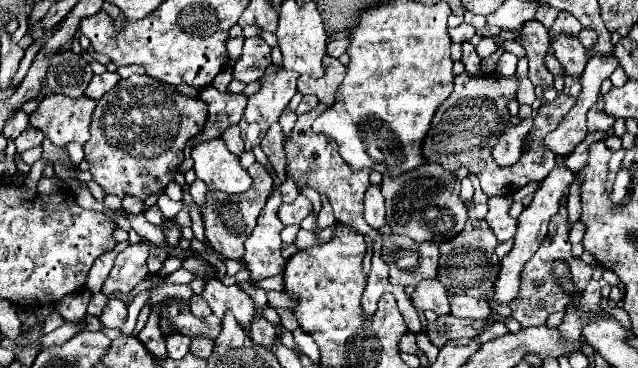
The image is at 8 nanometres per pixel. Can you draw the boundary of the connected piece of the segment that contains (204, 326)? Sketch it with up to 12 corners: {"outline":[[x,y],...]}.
{"outline":[[183,302],[165,304],[159,314],[163,336],[177,330],[189,338],[215,340],[217,316],[197,318]]}

